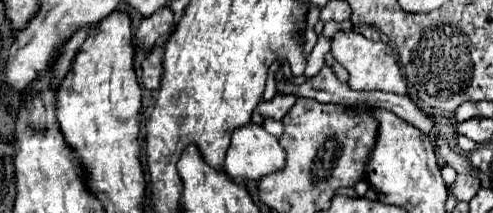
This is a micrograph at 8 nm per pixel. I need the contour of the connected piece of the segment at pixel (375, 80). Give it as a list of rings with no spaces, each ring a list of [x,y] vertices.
[[[340,29],[332,35],[332,51],[330,53],[350,73],[348,85],[352,89],[356,89],[356,91],[378,89],[378,91],[390,91],[390,93],[400,93],[400,95],[408,93],[406,83],[400,73],[400,67],[394,61],[390,43],[386,43],[386,41],[376,43],[376,41],[366,39],[362,33],[354,31],[354,29]]]

